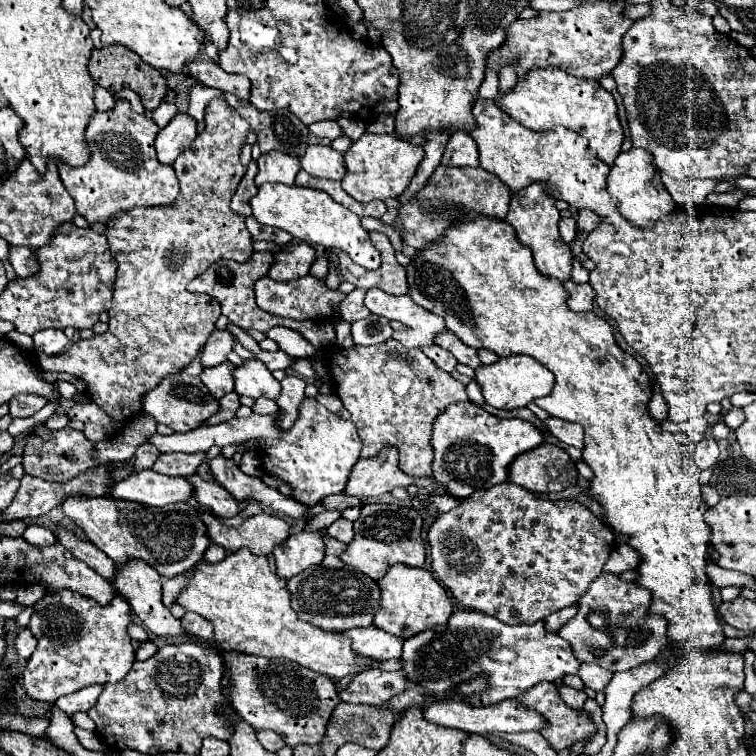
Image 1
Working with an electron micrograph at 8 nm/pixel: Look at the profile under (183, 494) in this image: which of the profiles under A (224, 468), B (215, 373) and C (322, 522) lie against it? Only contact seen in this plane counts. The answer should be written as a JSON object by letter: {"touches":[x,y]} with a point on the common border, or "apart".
{"A":"apart","B":"apart","C":"apart"}

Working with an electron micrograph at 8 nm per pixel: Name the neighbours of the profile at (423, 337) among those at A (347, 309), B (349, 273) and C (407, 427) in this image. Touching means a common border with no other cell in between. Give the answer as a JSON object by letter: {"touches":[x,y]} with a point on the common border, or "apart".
{"A":{"touches":[364,302]},"B":{"touches":[386,292]},"C":{"touches":[404,344]}}

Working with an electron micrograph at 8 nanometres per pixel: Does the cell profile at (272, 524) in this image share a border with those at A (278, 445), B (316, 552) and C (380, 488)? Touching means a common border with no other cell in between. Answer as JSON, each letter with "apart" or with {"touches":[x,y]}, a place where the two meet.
{"A":"apart","B":{"touches":[279,543]},"C":"apart"}

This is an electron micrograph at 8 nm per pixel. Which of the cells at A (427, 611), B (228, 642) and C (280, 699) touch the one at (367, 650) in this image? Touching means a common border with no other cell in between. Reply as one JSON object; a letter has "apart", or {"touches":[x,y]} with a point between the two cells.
{"A":{"touches":[388,632]},"B":{"touches":[352,649]},"C":"apart"}

